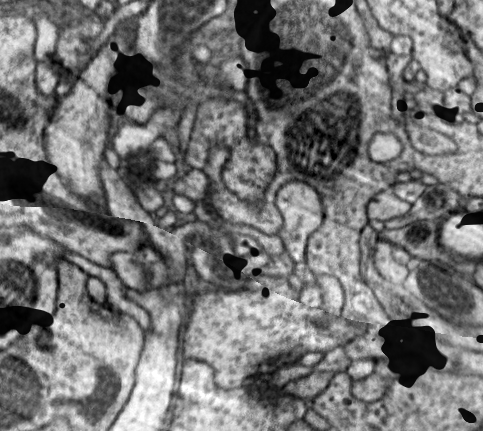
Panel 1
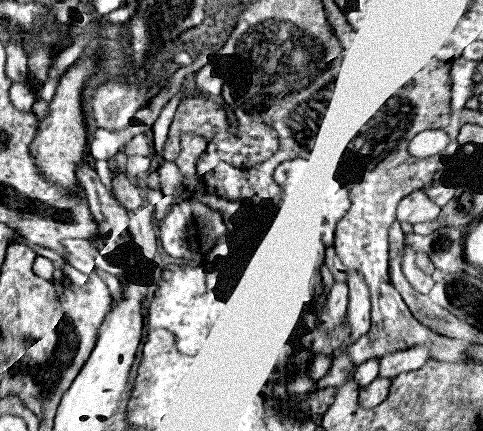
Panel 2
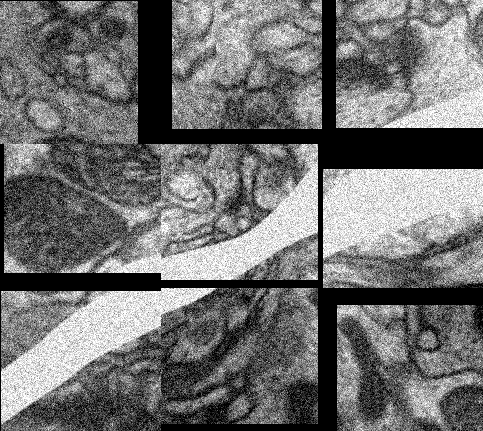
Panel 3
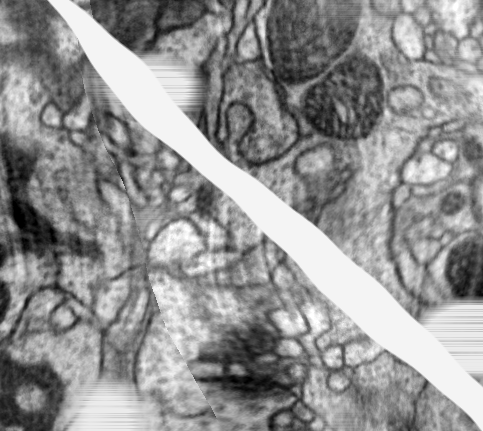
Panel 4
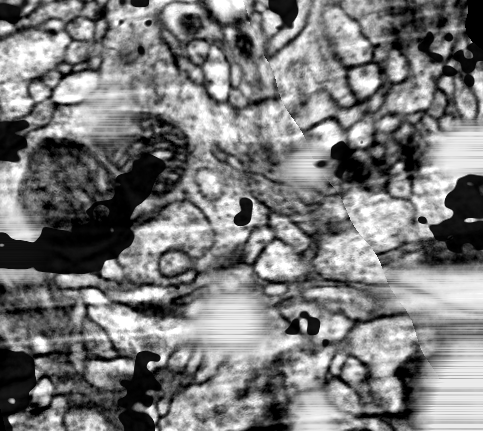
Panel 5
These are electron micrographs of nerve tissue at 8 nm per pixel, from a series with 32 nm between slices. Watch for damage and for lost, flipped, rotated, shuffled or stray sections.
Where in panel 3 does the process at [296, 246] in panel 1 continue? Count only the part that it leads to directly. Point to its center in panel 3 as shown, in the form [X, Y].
[187, 183]

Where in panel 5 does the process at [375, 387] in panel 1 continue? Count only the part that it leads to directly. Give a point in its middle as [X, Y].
[398, 66]

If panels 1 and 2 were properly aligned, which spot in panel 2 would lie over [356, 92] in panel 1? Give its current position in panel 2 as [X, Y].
[409, 96]

